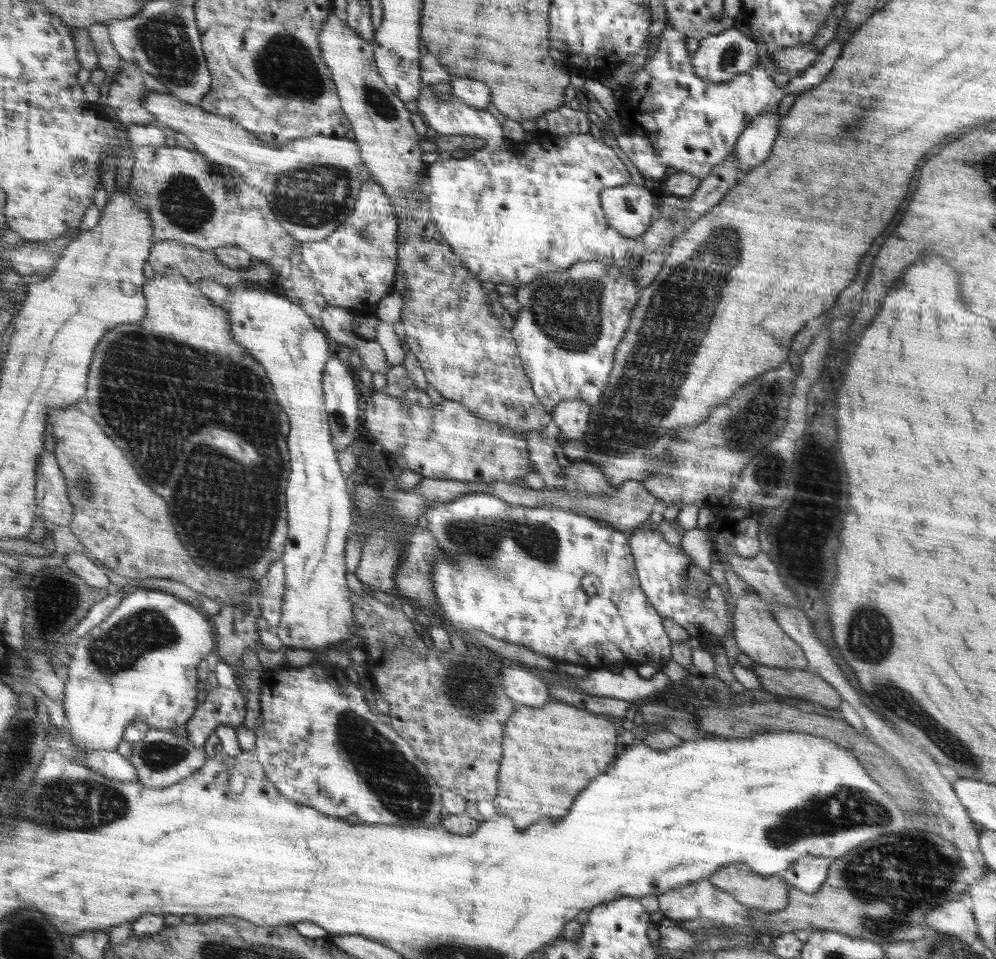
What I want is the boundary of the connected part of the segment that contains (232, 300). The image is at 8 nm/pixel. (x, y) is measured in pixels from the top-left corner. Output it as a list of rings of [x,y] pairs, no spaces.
[[[245,282],[240,284],[234,284],[231,287],[232,294],[228,300],[226,300],[224,309],[230,313],[231,319],[231,334],[234,334],[235,342],[238,342],[240,346],[243,346],[247,353],[255,358],[262,366],[265,367],[268,377],[271,382],[275,385],[275,395],[279,399],[281,409],[287,414],[289,418],[290,425],[290,436],[288,436],[288,446],[291,449],[291,479],[288,482],[288,502],[287,502],[287,522],[288,522],[288,538],[286,543],[286,550],[281,556],[282,562],[284,563],[285,569],[285,583],[283,592],[283,602],[281,604],[281,620],[279,625],[274,628],[277,632],[278,638],[280,638],[284,649],[296,648],[296,649],[306,649],[306,650],[325,650],[329,644],[335,642],[343,642],[343,640],[352,638],[356,632],[357,628],[355,625],[355,614],[354,608],[351,604],[351,591],[346,585],[346,572],[345,567],[345,547],[348,541],[348,528],[352,524],[352,504],[350,504],[350,498],[348,498],[348,486],[344,482],[344,476],[340,474],[340,466],[336,462],[336,454],[334,454],[334,446],[332,446],[332,436],[330,436],[331,428],[328,428],[328,414],[326,414],[326,405],[323,394],[323,378],[326,370],[326,364],[330,358],[328,358],[328,340],[324,334],[320,334],[320,330],[312,324],[312,318],[302,310],[302,306],[298,304],[292,304],[287,297],[278,295],[272,292],[262,292],[262,289],[247,288]]]

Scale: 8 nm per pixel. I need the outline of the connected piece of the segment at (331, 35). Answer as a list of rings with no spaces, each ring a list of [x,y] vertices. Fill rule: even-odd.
[[[334,13],[324,23],[318,40],[322,47],[324,63],[335,81],[344,114],[352,124],[353,141],[359,144],[363,162],[368,170],[371,170],[372,180],[384,187],[391,199],[391,205],[395,207],[399,230],[398,274],[402,274],[407,286],[406,292],[402,294],[404,302],[400,321],[406,330],[404,342],[408,344],[408,350],[416,355],[428,384],[438,390],[445,399],[459,402],[467,406],[473,415],[488,422],[506,425],[520,434],[536,429],[543,430],[551,420],[551,413],[544,408],[535,394],[516,342],[512,340],[510,332],[502,328],[500,322],[492,316],[490,302],[480,286],[480,279],[468,272],[462,259],[454,253],[446,239],[440,236],[441,231],[435,225],[430,213],[430,201],[422,187],[423,182],[418,180],[418,172],[424,168],[422,150],[418,148],[418,134],[412,128],[410,112],[406,110],[403,99],[390,89],[379,74],[374,58],[374,46],[360,36],[359,32],[352,31],[348,22],[342,23]],[[462,310],[470,310],[472,316],[444,314]]]

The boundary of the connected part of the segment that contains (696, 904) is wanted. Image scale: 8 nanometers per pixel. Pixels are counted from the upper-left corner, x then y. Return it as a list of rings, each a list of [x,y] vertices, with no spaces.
[[[700,879],[687,885],[678,886],[658,895],[659,909],[664,912],[666,918],[677,922],[692,920],[695,918],[708,918],[726,926],[751,926],[750,907],[740,903],[730,891],[722,890],[709,879]]]

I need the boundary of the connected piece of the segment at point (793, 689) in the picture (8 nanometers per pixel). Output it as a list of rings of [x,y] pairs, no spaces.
[[[754,663],[749,666],[749,669],[758,676],[762,689],[777,697],[800,696],[835,709],[843,701],[833,686],[830,686],[822,677],[814,676],[814,670],[809,668],[782,669]]]

